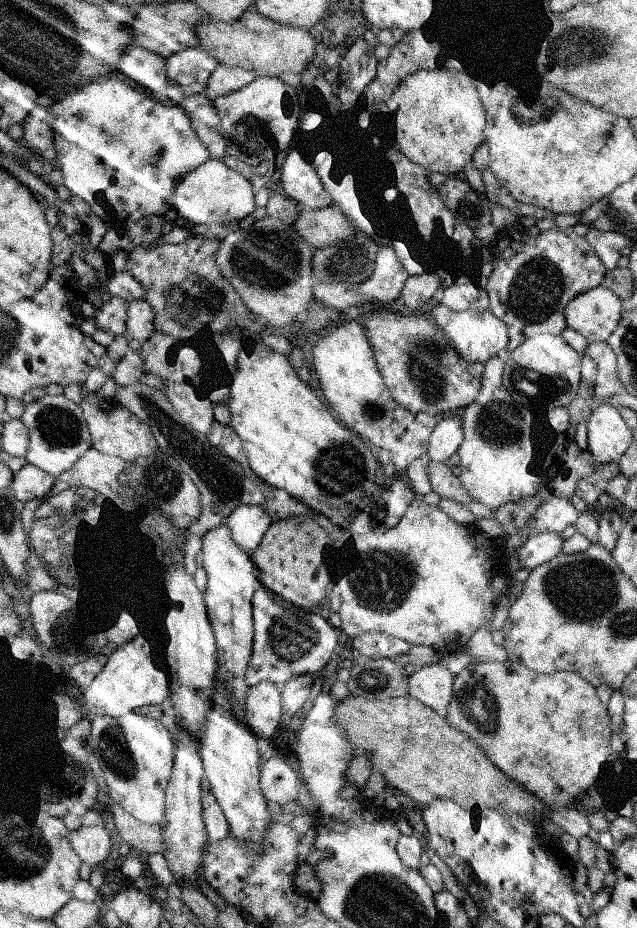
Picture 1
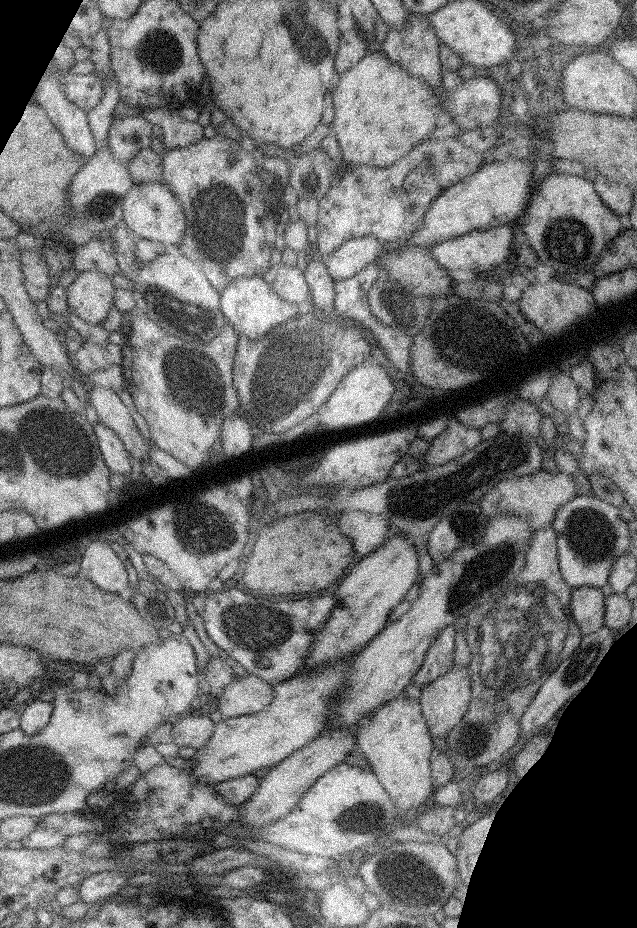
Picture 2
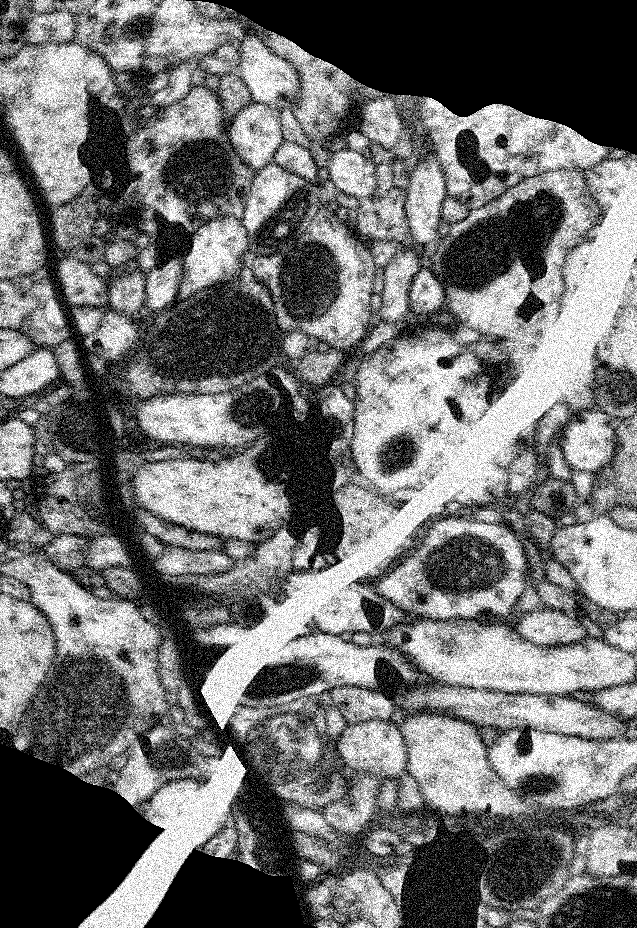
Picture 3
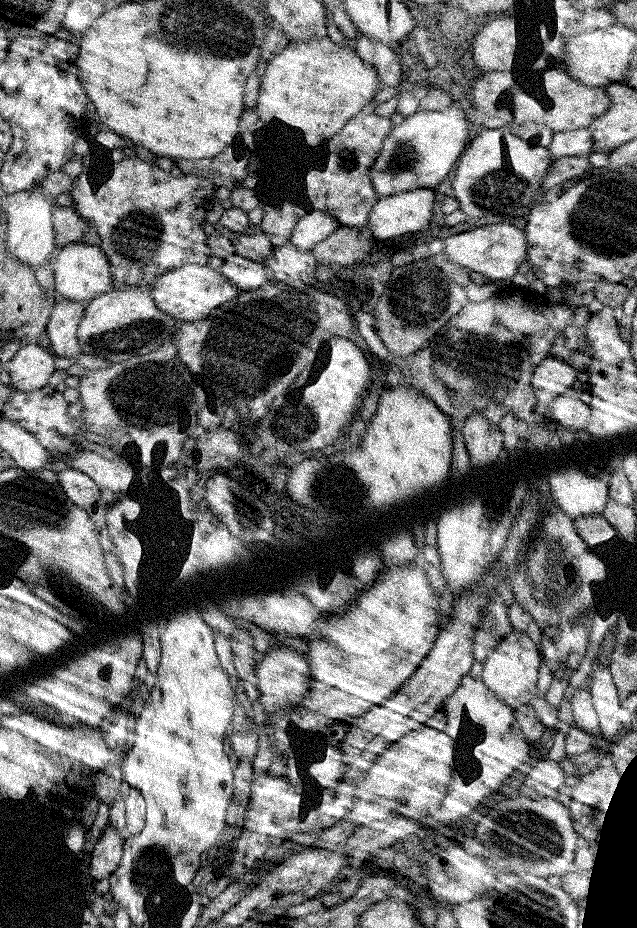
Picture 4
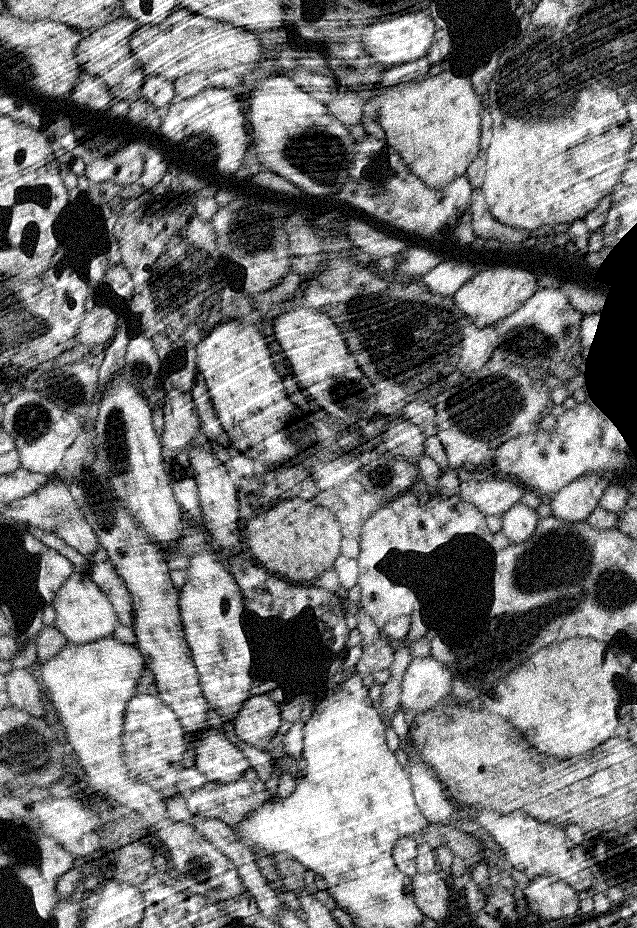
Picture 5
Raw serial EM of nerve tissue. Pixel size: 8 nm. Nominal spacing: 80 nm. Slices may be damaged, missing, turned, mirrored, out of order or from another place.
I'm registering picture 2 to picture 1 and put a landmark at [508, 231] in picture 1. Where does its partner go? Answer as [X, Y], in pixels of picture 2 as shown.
[271, 186]

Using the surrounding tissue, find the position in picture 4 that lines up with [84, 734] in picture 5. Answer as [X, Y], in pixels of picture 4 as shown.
[478, 790]

